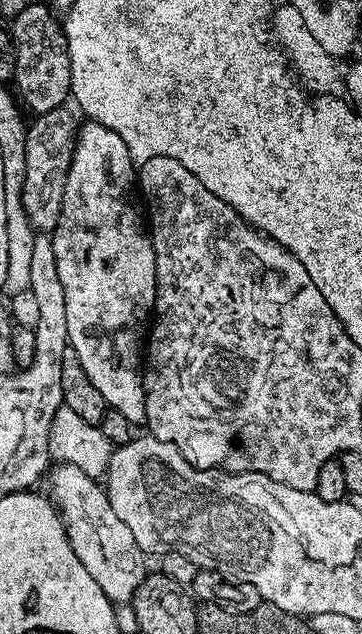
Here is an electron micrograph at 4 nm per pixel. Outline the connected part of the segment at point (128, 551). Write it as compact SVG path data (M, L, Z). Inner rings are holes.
M57 463L49 471L49 478L48 492L62 515L72 552L76 552L76 560L84 564L88 576L92 576L92 580L100 584L104 596L108 596L111 602L129 603L148 573L147 555L140 544L136 544L136 539L124 525L124 520L116 516L105 487L80 468L62 463Z

